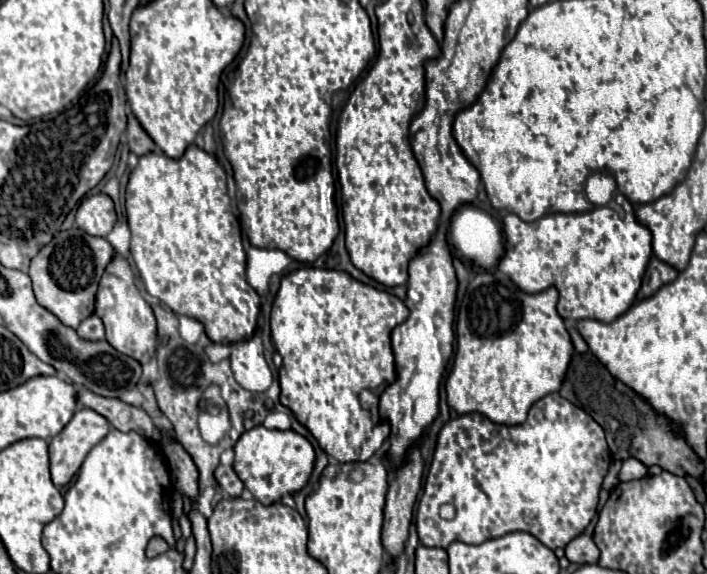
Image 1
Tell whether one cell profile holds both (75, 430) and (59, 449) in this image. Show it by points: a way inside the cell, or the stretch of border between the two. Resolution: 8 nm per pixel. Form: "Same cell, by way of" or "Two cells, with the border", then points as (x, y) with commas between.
Same cell, by way of (71, 443)

